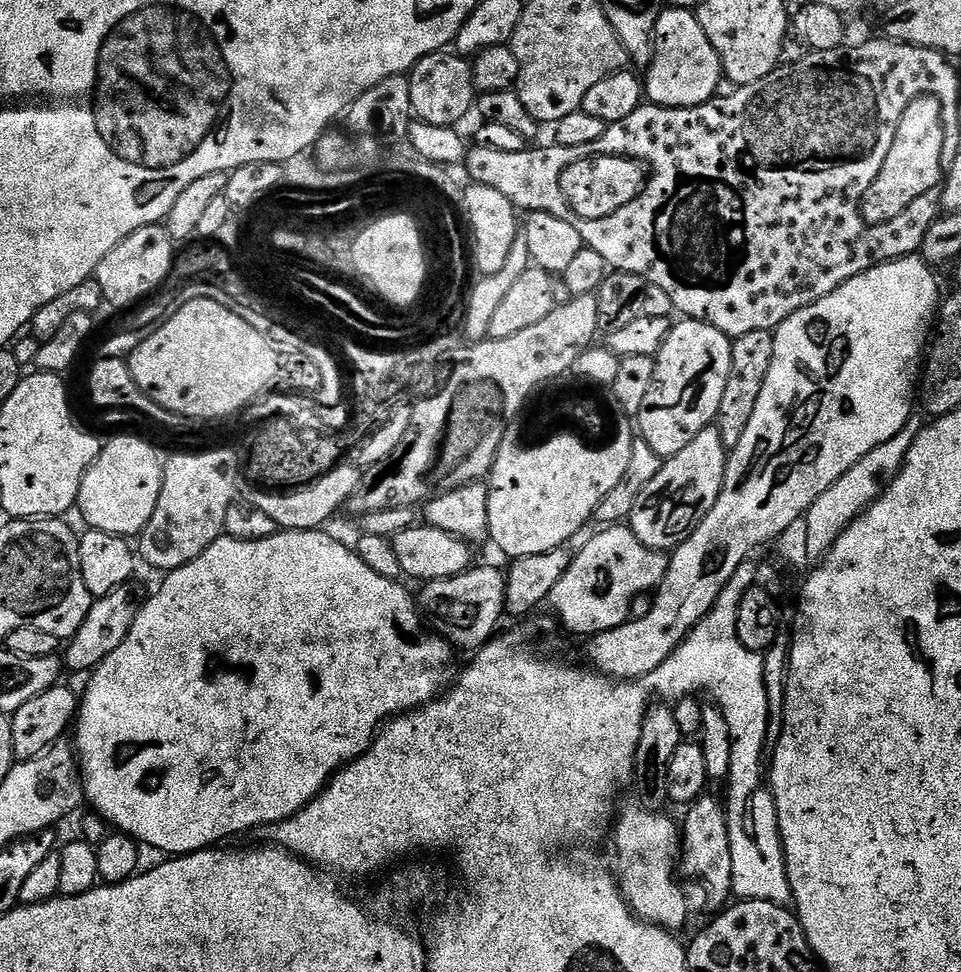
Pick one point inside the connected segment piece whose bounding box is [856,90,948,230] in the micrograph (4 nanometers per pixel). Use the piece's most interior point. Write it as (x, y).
(914, 155)

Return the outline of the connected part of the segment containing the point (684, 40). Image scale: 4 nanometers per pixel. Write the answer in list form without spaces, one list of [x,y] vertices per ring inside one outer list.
[[[671,6],[665,7],[660,13],[658,22],[656,23],[656,35],[654,37],[654,43],[652,45],[652,63],[648,65],[646,69],[646,75],[648,75],[648,80],[646,76],[646,96],[651,103],[661,104],[663,108],[693,108],[699,104],[704,104],[707,100],[713,99],[717,95],[720,80],[722,84],[722,69],[720,66],[720,59],[718,54],[714,50],[714,46],[710,46],[710,38],[706,38],[706,30],[702,30],[702,26],[698,22],[695,11],[689,10],[687,8],[674,8]]]

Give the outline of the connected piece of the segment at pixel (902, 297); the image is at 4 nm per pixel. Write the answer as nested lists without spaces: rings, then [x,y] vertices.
[[[916,254],[901,256],[899,260],[887,260],[884,264],[874,266],[870,270],[850,278],[826,298],[790,314],[790,318],[783,320],[774,329],[774,358],[770,366],[770,374],[766,374],[762,394],[758,394],[758,406],[754,406],[754,415],[746,426],[746,434],[742,434],[742,442],[738,442],[738,446],[731,449],[728,469],[724,471],[724,485],[718,494],[718,502],[714,502],[714,506],[706,514],[702,523],[681,544],[676,545],[671,553],[664,581],[660,583],[659,589],[655,593],[650,614],[646,614],[646,618],[629,619],[628,623],[618,626],[614,630],[599,632],[587,641],[588,660],[592,663],[589,665],[594,666],[595,671],[603,672],[604,675],[611,676],[614,680],[636,680],[658,670],[658,666],[662,666],[662,662],[666,662],[666,658],[670,658],[670,654],[674,654],[677,646],[687,638],[692,627],[704,616],[707,616],[708,611],[715,606],[716,599],[722,594],[726,582],[730,582],[734,570],[738,570],[738,566],[751,557],[748,555],[759,544],[764,544],[767,540],[775,541],[789,524],[795,519],[803,517],[807,513],[808,507],[822,493],[830,490],[830,486],[834,486],[834,482],[838,482],[838,478],[842,478],[842,474],[846,474],[846,470],[850,470],[850,466],[854,466],[854,462],[858,462],[866,454],[870,454],[870,450],[874,450],[874,446],[882,446],[882,442],[890,442],[890,438],[894,438],[894,434],[898,434],[898,430],[902,430],[902,426],[906,426],[906,422],[914,415],[912,400],[914,404],[918,396],[918,381],[922,375],[922,353],[925,351],[926,341],[933,331],[934,321],[937,319],[938,309],[942,303],[942,292],[940,296],[940,288],[936,285],[936,276],[931,271],[935,272],[928,261]]]

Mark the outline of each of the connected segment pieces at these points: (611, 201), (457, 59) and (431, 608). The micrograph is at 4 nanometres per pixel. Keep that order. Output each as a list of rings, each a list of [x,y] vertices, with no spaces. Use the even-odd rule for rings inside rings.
[[[596,150],[590,154],[582,154],[572,162],[566,162],[558,172],[558,192],[566,208],[580,218],[582,222],[602,222],[614,210],[620,210],[620,204],[632,198],[640,184],[640,170],[632,164],[628,154],[620,156],[620,160],[598,154]]]
[[[452,50],[435,52],[422,58],[412,67],[410,82],[410,106],[415,119],[430,122],[430,126],[456,128],[459,120],[473,111],[478,99],[476,84],[472,80],[472,66],[465,57]]]
[[[490,565],[473,566],[454,578],[430,580],[418,592],[418,607],[427,627],[442,637],[453,649],[472,648],[479,650],[497,635],[500,619],[505,619],[506,598],[505,573]]]

